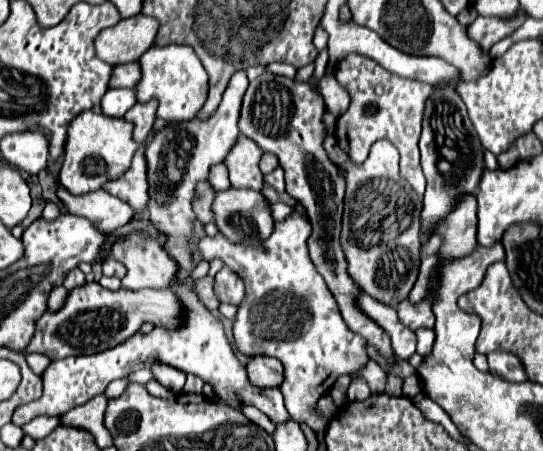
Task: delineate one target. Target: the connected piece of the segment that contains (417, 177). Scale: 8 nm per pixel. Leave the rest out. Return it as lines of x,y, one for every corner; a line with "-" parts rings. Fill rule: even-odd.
349,54
337,64
335,78
345,86
345,90
351,94
351,106
349,110
337,120
337,144
343,148
343,132
347,134
349,150
345,150
355,164
363,164
369,148
375,140
387,138
397,150
401,152
401,176
415,188
419,196
425,192
425,176
421,172
420,151
417,148
422,129
423,110
429,96
433,96
435,86
423,84
417,80
401,78
385,68
381,68
375,60
365,58
361,54
-
369,106
375,106
377,110
373,114
365,114

